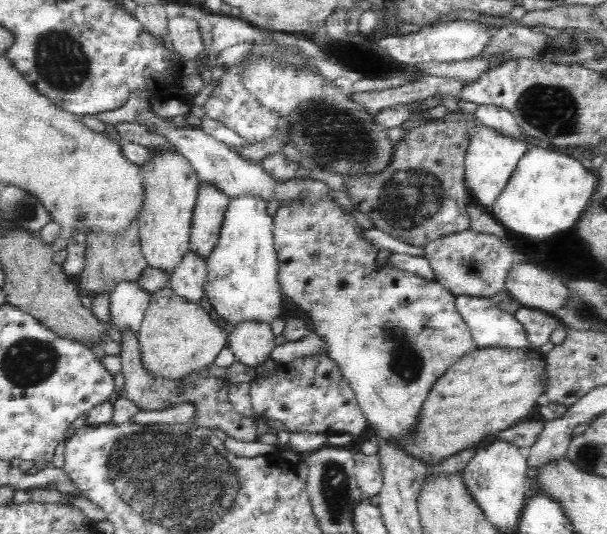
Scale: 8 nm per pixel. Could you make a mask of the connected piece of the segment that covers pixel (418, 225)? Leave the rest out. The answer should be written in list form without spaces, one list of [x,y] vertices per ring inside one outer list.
[[[448,110],[442,119],[418,127],[411,125],[411,133],[402,142],[397,143],[394,160],[380,176],[346,179],[346,193],[354,203],[356,211],[367,214],[374,227],[380,231],[402,240],[405,244],[423,248],[426,243],[435,239],[470,229],[469,191],[465,186],[464,158],[468,149],[470,128],[474,127],[476,122],[473,114],[454,114]]]

